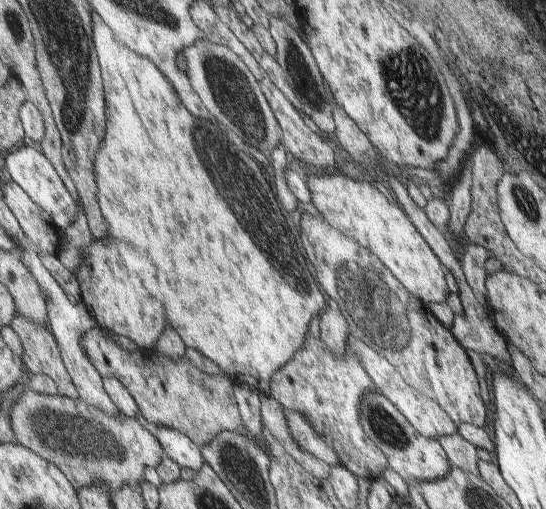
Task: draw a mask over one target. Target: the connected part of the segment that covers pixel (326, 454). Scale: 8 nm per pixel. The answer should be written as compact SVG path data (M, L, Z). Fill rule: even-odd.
M284 407L283 415L294 442L303 451L313 454L317 459L324 461L329 466L341 465L338 453L315 433L313 427L299 412Z

